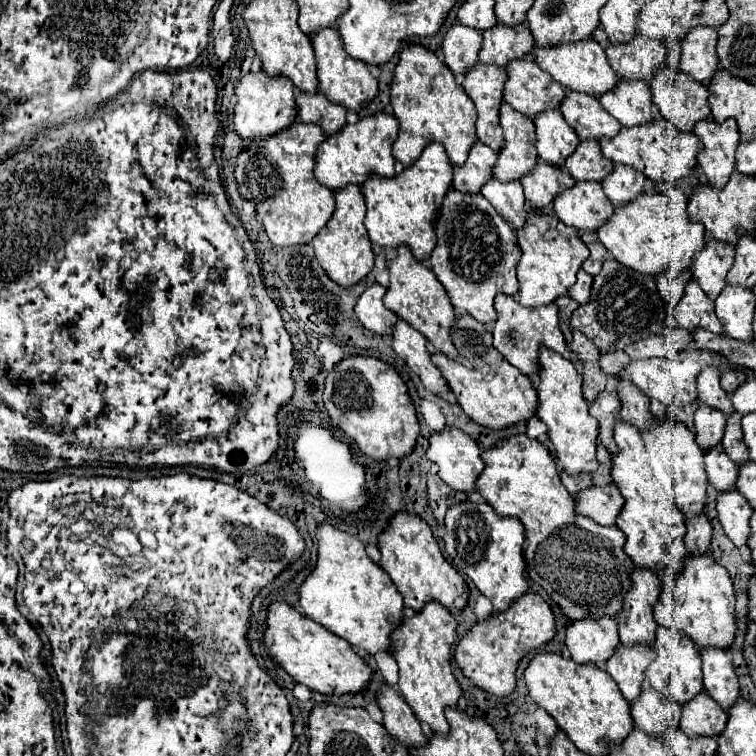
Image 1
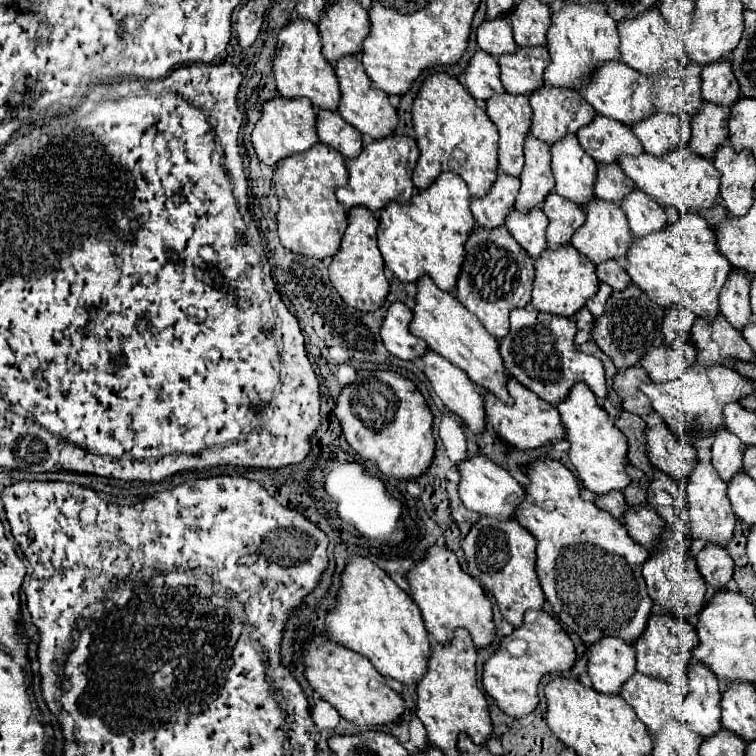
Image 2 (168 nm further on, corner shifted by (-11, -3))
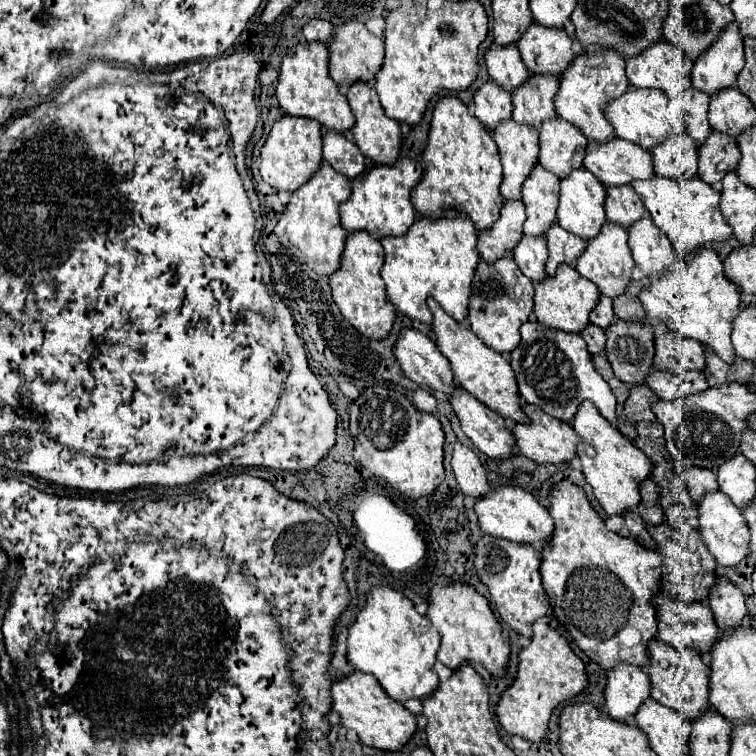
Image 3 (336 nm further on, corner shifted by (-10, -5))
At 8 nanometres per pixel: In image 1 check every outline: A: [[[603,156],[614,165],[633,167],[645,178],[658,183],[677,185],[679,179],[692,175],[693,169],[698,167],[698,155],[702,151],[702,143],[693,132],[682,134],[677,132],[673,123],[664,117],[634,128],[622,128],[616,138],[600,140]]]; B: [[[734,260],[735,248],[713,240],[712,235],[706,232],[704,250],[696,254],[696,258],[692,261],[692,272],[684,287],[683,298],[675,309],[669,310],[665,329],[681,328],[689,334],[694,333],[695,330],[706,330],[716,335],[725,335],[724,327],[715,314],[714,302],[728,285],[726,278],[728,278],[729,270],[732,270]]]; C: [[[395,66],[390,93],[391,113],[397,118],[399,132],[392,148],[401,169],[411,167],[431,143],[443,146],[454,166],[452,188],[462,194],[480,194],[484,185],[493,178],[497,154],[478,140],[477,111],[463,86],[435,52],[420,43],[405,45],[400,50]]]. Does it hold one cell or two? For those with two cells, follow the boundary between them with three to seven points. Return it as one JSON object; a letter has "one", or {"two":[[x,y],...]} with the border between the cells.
{"A":"one","B":{"two":[[689,278],[693,279],[714,301]]},"C":{"two":[[478,140],[471,147],[463,164],[454,167]]}}

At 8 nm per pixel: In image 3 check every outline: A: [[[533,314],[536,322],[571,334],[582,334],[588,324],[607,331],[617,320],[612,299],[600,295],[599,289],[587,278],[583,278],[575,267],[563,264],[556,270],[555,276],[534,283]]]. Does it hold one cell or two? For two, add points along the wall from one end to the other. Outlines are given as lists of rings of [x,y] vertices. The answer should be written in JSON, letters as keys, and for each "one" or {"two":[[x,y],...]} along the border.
{"A":{"two":[[600,295],[595,307],[589,314],[590,322]]}}

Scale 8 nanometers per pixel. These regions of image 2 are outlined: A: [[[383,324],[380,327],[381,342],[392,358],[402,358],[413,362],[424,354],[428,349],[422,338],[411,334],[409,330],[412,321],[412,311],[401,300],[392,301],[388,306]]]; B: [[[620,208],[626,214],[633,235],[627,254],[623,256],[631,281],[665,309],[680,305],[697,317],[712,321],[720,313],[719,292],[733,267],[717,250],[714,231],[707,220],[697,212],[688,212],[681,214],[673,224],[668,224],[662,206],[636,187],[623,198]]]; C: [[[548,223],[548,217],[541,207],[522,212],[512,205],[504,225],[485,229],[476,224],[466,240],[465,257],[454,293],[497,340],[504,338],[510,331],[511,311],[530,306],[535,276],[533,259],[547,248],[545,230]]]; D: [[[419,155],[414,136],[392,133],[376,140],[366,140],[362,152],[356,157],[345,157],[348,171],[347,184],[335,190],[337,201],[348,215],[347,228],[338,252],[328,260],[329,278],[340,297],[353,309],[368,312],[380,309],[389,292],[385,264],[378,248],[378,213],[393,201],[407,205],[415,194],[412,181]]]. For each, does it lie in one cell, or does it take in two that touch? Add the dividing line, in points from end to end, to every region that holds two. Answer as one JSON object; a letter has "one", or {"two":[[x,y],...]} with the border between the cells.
{"A":"one","B":{"two":[[667,223],[662,228],[656,229],[645,236],[633,237]]},"C":{"two":[[502,225],[517,242],[532,259]]},"D":{"two":[[347,213],[355,205],[363,205],[377,214]]}}

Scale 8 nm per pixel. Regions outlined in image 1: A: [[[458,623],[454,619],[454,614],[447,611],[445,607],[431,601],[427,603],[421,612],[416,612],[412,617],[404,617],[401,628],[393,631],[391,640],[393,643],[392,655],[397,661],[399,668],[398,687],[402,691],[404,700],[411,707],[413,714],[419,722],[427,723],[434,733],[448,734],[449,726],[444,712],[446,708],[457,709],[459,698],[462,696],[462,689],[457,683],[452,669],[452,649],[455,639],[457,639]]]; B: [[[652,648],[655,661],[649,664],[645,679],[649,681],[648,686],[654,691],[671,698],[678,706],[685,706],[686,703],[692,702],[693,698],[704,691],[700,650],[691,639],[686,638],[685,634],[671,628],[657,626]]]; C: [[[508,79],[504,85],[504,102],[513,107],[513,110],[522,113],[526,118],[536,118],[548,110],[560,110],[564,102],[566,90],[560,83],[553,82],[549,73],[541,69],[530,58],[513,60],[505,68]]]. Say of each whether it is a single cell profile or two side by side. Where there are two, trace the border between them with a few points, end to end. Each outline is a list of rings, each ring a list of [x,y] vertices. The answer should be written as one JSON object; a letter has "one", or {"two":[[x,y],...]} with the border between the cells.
{"A":"one","B":"one","C":"one"}

